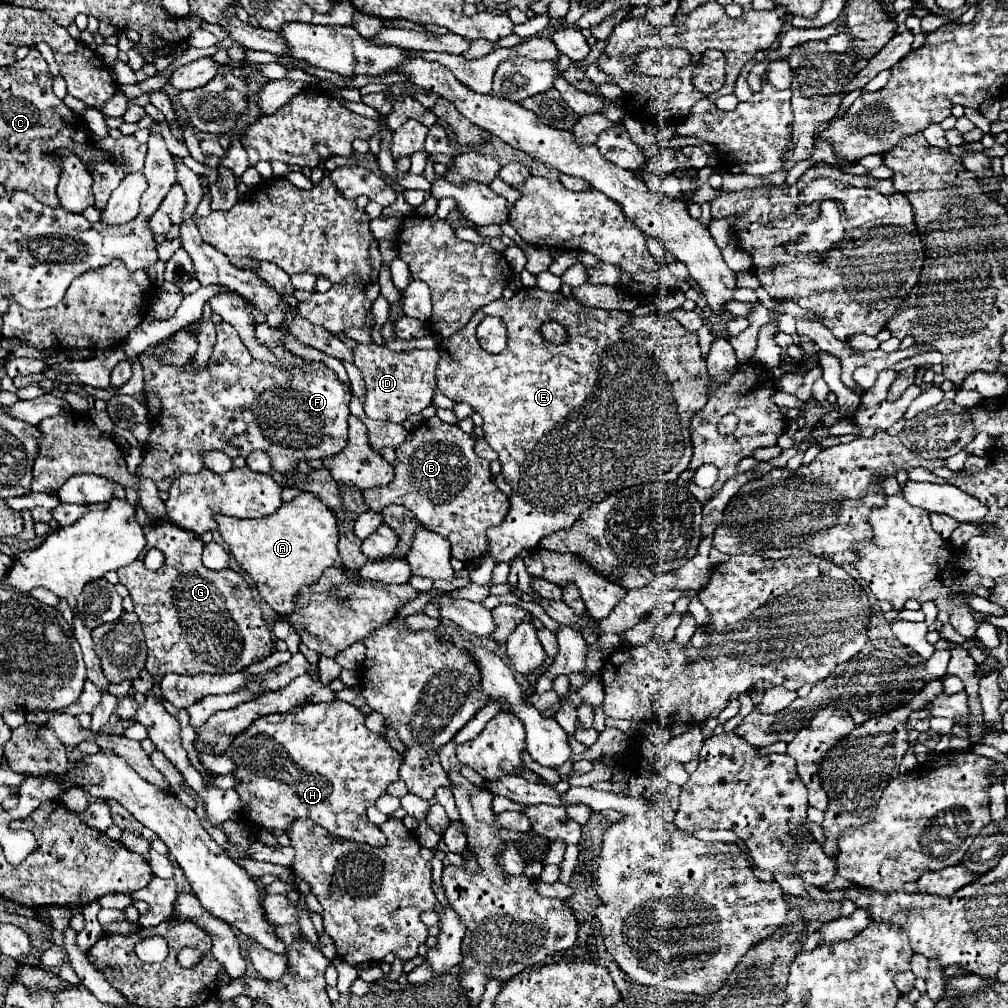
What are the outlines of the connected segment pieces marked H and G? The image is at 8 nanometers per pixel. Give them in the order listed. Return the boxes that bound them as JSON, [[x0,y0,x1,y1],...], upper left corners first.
[[225,701,403,847],[117,521,273,677]]

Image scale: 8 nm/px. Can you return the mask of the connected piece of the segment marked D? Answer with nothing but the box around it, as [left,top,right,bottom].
[355,345,439,423]

